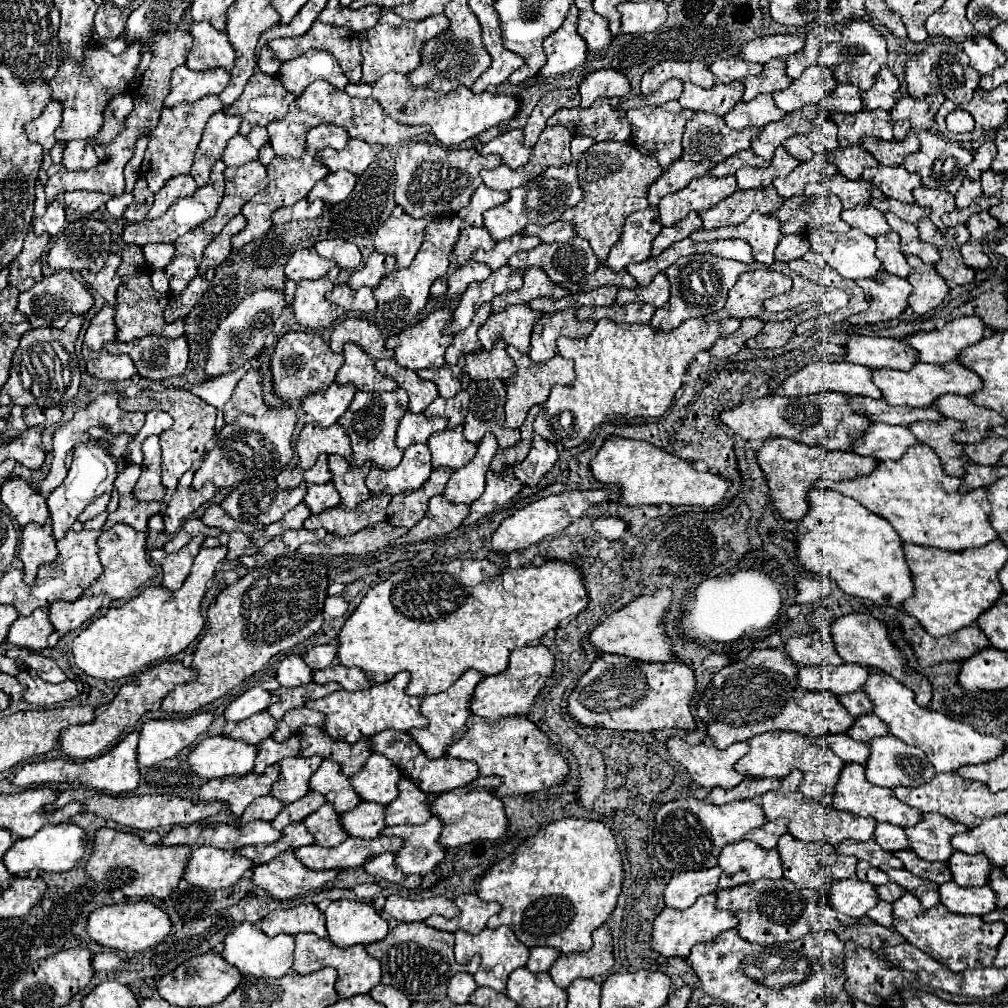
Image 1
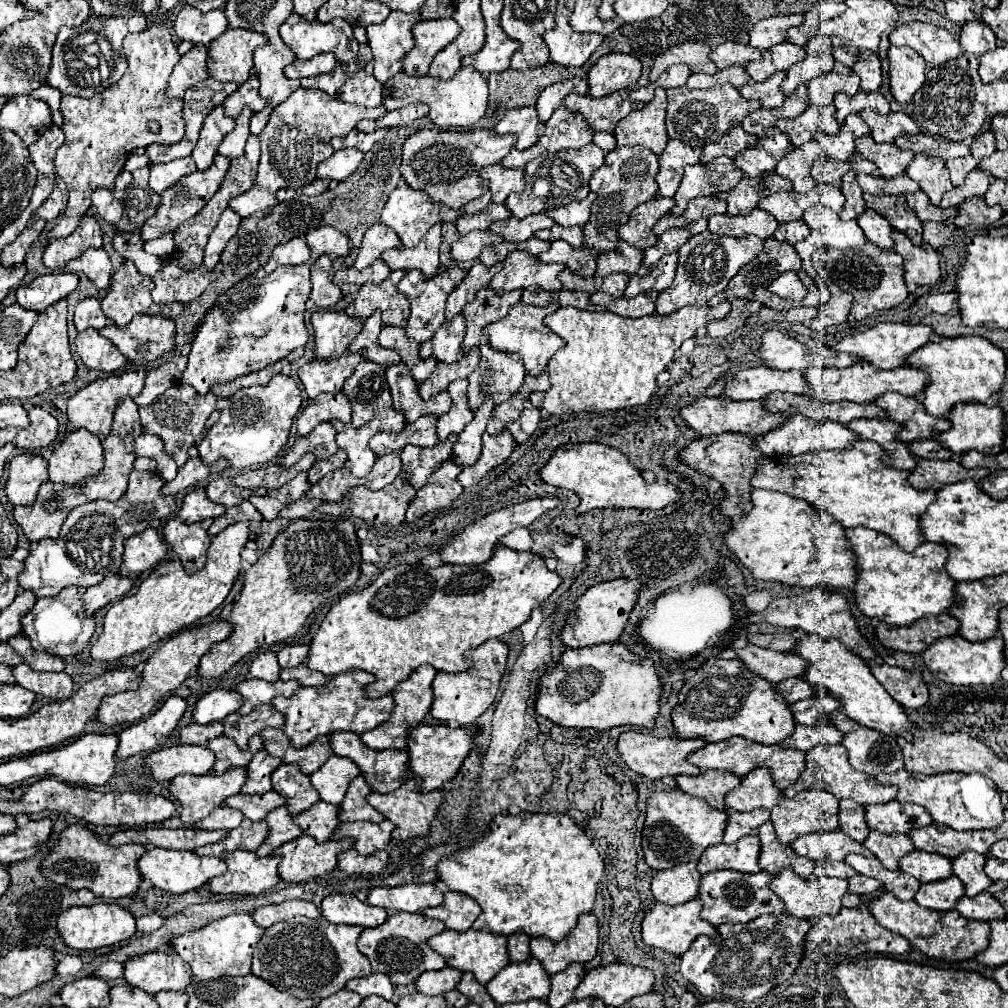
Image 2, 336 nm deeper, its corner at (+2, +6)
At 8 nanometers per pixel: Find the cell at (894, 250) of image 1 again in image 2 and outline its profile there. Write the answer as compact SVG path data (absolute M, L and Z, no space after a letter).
M866 209L866 213L858 217L858 225L866 233L866 239L872 241L878 249L886 251L886 249L894 247L894 237L892 237L894 229L892 229L892 225L884 217L874 213L872 209Z

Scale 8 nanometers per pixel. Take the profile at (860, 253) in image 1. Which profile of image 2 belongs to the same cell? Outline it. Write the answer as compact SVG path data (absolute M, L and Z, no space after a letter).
M814 205L804 211L802 219L810 229L820 231L828 247L848 249L848 247L860 247L866 243L866 237L860 225L856 221L842 221L830 207Z

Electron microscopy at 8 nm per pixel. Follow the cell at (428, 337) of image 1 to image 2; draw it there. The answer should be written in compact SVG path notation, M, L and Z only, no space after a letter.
M446 269L442 273L438 273L436 277L432 279L424 279L420 277L420 273L414 271L408 271L404 275L404 279L398 283L398 291L402 295L406 295L408 303L410 303L410 319L408 319L408 325L406 325L406 335L412 339L412 341L418 341L418 343L424 343L424 341L430 341L436 333L436 329L440 329L440 325L444 325L444 305L446 305L446 299L448 295L456 289L456 285L466 277L466 271L464 269Z

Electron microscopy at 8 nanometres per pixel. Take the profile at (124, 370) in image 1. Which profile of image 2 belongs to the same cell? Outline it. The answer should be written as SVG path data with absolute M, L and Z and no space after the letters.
M96 329L78 333L74 345L82 363L88 369L114 373L126 365L126 357L108 339L104 339Z

